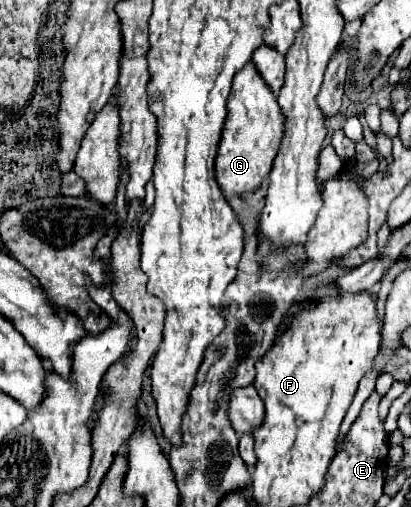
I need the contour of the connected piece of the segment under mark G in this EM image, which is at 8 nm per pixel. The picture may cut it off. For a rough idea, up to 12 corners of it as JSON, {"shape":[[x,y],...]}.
{"shape":[[247,62],[233,78],[215,158],[225,196],[255,192],[283,124]]}

